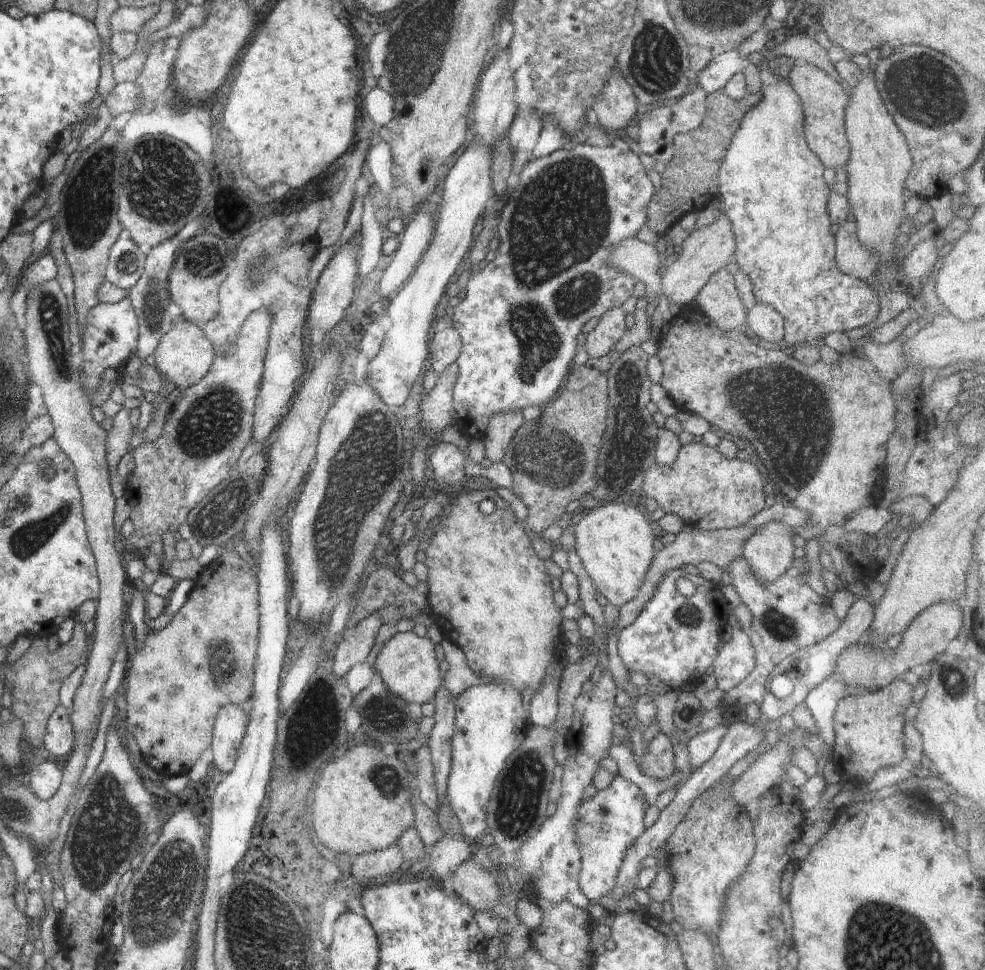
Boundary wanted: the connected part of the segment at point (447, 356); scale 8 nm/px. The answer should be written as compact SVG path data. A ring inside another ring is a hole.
M449 324L442 328L436 328L432 332L432 336L434 338L432 338L429 348L432 354L431 368L439 375L452 363L457 362L462 341L458 331Z

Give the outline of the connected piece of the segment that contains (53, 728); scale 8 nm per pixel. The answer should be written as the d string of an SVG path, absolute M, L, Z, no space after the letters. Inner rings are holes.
M62 703L50 716L43 741L43 751L50 759L64 756L73 749L74 733L70 713Z

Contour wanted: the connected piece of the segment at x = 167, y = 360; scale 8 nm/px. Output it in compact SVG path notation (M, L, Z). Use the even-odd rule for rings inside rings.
M190 323L186 328L173 326L166 334L161 335L153 354L156 361L155 369L166 379L168 390L179 388L182 391L196 384L208 372L214 360L215 348L198 324Z

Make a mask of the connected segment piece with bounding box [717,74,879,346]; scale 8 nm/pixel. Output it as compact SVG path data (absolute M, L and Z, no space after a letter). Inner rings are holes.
M774 74L776 82L762 86L762 100L743 116L739 129L733 136L725 159L718 169L719 197L722 198L721 209L718 214L727 216L731 224L734 240L736 243L736 252L733 261L738 263L739 270L752 281L753 295L757 303L771 306L782 316L785 326L785 337L788 344L795 346L822 344L823 338L831 332L844 332L845 330L856 330L862 326L868 326L879 318L879 300L876 297L875 290L870 286L870 282L844 274L835 261L835 236L830 233L832 222L828 218L828 200L831 193L829 186L823 177L825 166L820 159L810 150L805 141L804 134L804 113L801 98L792 88L789 79L784 79Z

